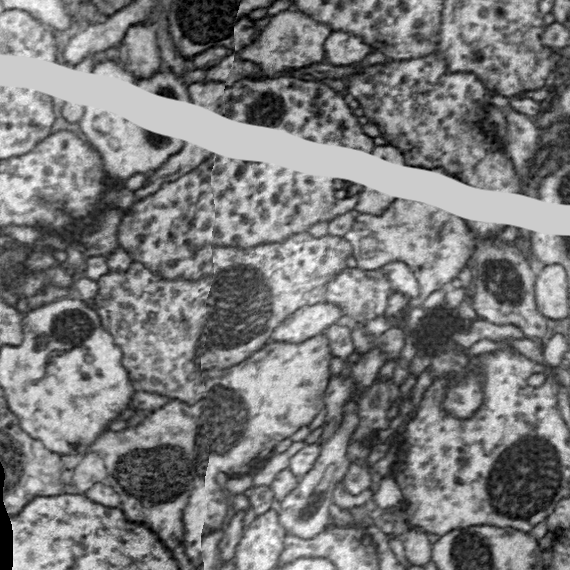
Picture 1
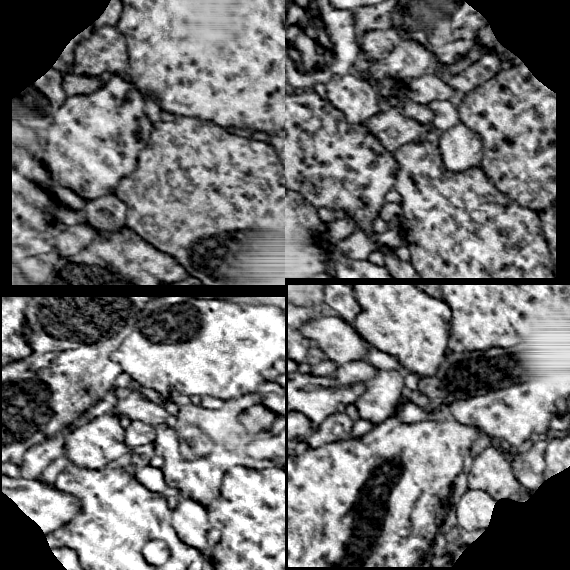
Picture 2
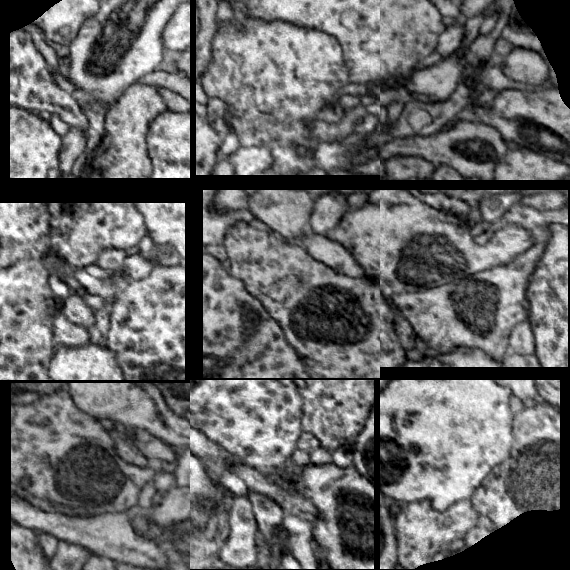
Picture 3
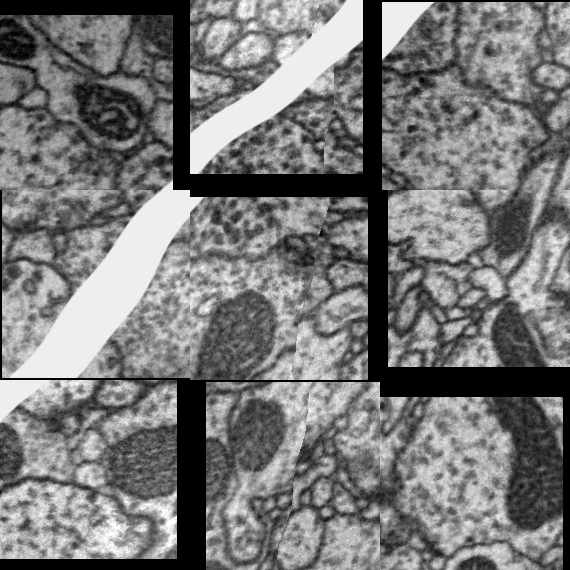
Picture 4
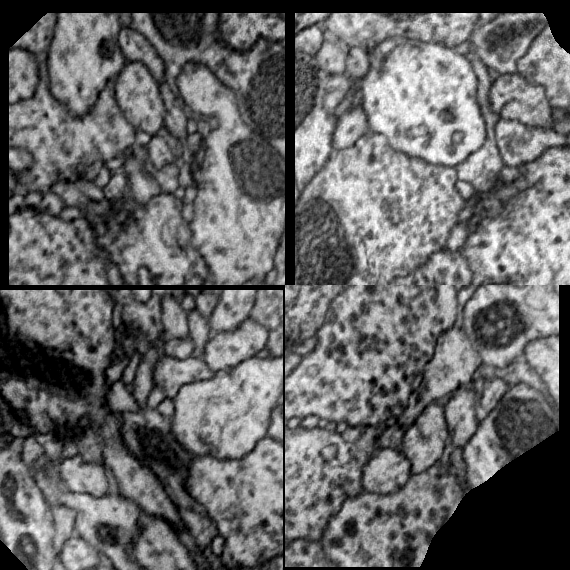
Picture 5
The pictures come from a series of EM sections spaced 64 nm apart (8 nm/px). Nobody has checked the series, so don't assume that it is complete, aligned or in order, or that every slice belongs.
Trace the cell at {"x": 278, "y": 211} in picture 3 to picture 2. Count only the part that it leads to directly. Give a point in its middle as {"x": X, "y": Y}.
{"x": 338, "y": 294}

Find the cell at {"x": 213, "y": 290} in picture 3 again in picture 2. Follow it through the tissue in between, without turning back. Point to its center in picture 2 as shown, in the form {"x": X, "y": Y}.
{"x": 309, "y": 146}

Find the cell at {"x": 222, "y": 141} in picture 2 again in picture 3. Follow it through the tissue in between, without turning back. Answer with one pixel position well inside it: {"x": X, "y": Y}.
{"x": 355, "y": 341}

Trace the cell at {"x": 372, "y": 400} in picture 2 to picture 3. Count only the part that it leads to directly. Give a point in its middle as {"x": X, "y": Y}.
{"x": 230, "y": 194}

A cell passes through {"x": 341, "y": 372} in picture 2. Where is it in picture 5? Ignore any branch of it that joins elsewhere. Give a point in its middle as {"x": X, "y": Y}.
{"x": 173, "y": 318}

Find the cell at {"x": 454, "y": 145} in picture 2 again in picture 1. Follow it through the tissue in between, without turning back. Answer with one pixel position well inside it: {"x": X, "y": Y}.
{"x": 341, "y": 49}

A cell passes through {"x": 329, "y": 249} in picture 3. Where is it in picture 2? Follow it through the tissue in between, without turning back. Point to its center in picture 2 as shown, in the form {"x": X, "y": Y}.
{"x": 337, "y": 339}

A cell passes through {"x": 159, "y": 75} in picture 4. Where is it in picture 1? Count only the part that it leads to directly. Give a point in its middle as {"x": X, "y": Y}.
{"x": 205, "y": 61}

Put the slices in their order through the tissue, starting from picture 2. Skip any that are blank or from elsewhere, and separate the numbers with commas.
2, 4, 5, 1, 3

